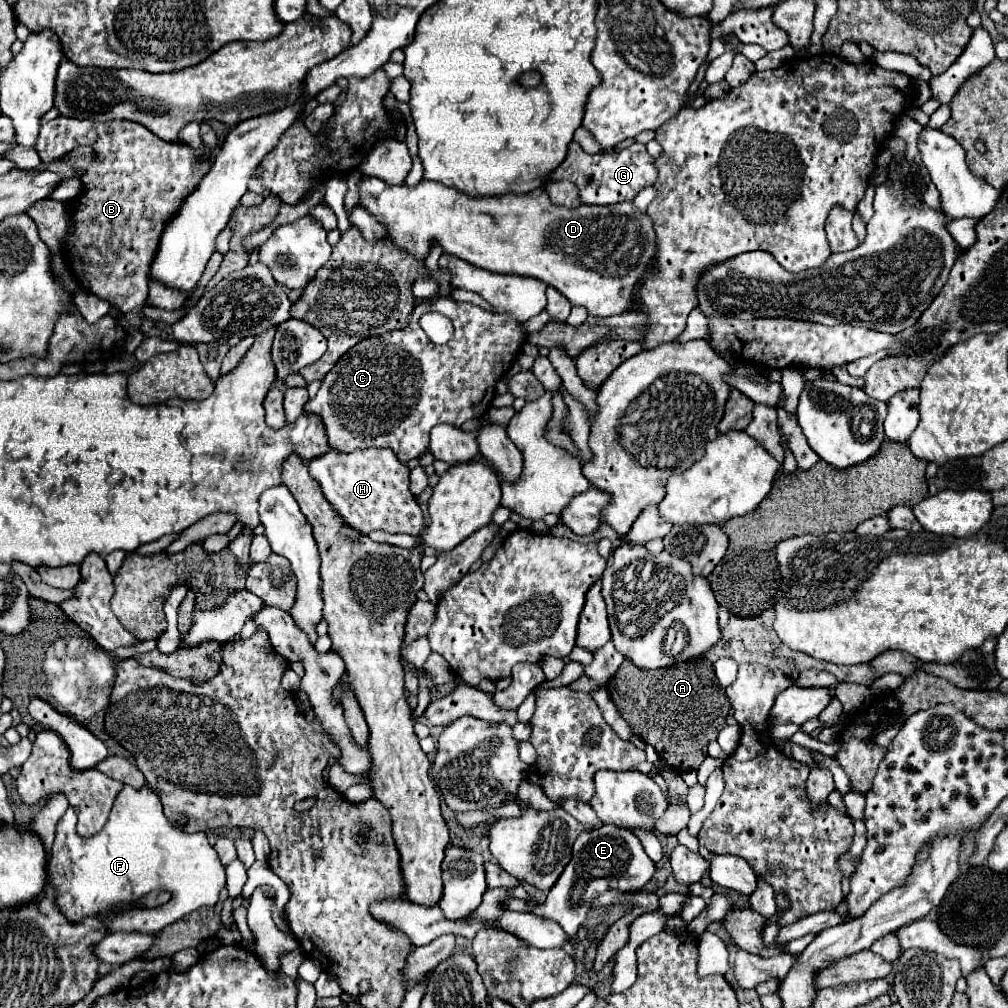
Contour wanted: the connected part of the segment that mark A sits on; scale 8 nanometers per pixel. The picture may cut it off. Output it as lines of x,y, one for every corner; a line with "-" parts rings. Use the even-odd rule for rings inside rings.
705,657
689,659
657,671
637,669
629,659
625,659
611,685
613,687
607,687
607,691
631,731
643,737
645,743
651,743
659,757
677,771
697,769
703,763
707,743
717,739
731,709
713,665
705,661

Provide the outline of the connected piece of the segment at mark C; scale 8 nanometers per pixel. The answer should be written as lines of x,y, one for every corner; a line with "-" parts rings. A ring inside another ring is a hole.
441,297
441,301
437,299
431,305
419,303
407,329
391,331
381,337
367,337
349,349
349,353
345,353
345,357
341,357
341,361
325,375
317,397
307,401
305,411
317,413
325,419
331,447
343,449
345,453
363,447
389,447
397,453
401,463
407,463
409,459
421,457
427,451
429,431
435,425
449,423
453,427
461,427
465,421
479,419
489,411
495,399
495,383
509,371
517,351
523,347
523,337
525,333
521,325
509,321
509,317
483,311
471,303
459,303
449,297
-
431,311
451,319
455,335
449,343
435,345
421,329
419,319

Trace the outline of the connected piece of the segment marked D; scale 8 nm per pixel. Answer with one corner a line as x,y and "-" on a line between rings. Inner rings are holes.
361,177
359,203
385,227
385,237
407,255
425,261
433,241
443,247
443,253
455,255
475,267
493,273
511,273
545,281
563,293
571,305
585,307
591,317
611,317
633,307
635,287
641,283
645,271
653,265
655,257
655,233
649,217
637,213
633,203
617,205
579,205
575,209
559,207
549,201
549,195
539,187
523,195
501,197
469,197
453,187
437,181
419,181
415,187
407,183
389,185
377,177

